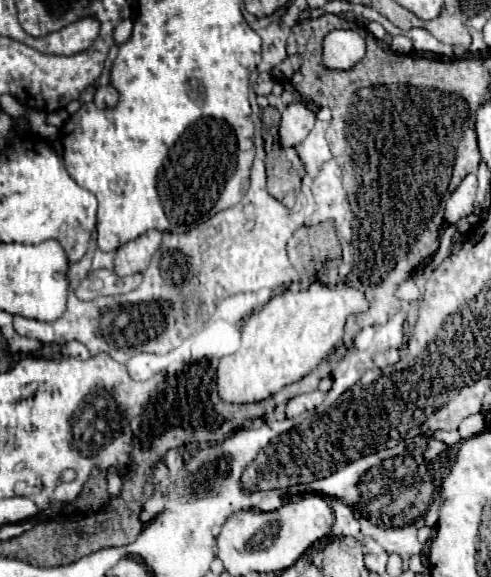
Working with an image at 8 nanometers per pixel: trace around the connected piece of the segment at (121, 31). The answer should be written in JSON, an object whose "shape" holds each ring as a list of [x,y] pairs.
{"shape":[[[122,20],[122,22],[114,28],[114,40],[116,40],[116,44],[126,42],[126,40],[130,38],[130,34],[132,34],[132,20]]]}

